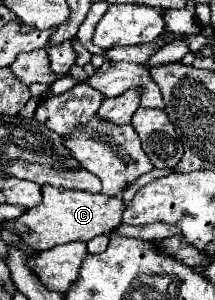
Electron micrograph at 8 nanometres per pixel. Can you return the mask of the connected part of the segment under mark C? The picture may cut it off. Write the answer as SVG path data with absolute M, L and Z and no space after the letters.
M42 186L42 204L30 208L18 220L28 226L28 234L24 240L34 246L36 250L50 250L58 244L66 244L72 240L88 242L94 236L108 234L122 224L122 212L126 208L122 196L102 196L102 194L88 194L78 190Z

